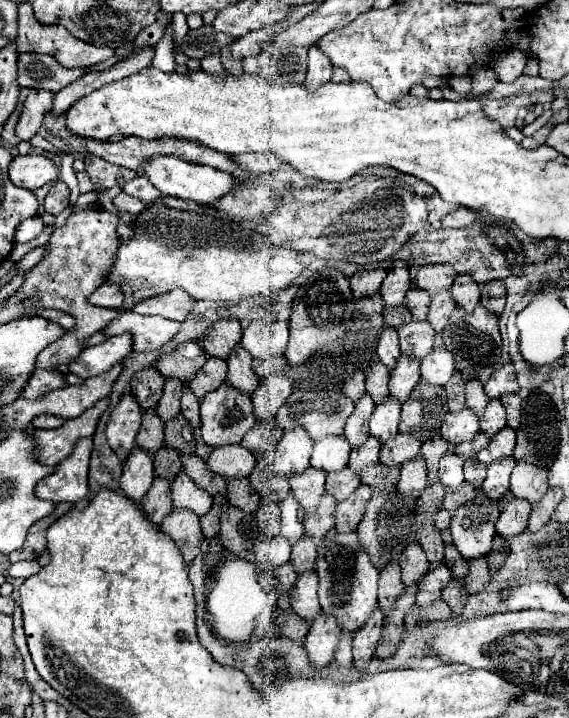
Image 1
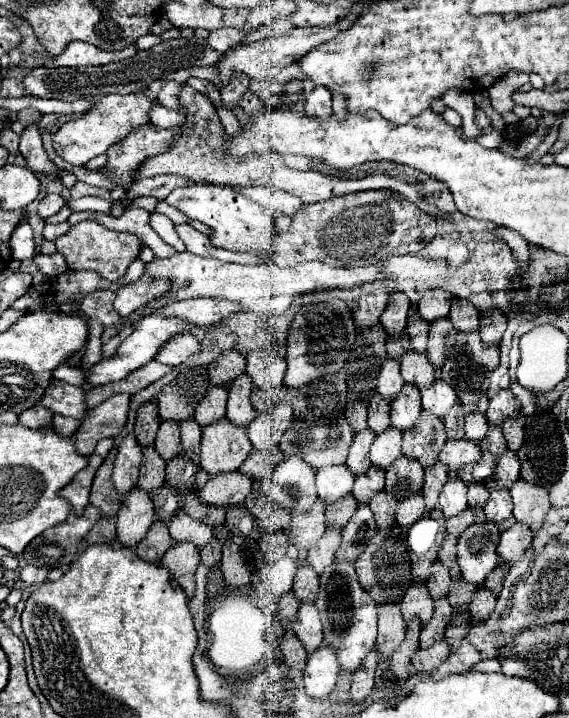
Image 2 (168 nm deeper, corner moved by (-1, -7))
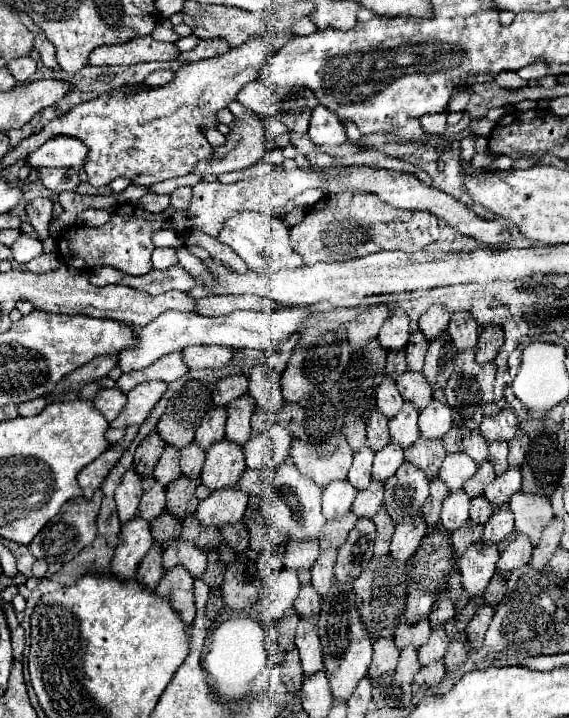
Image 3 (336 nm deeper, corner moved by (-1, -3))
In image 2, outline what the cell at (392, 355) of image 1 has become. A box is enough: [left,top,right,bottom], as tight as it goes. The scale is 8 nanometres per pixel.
[377,358,403,400]

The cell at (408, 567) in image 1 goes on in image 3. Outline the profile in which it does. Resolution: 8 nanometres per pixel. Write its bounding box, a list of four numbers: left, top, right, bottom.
[395,618,431,650]

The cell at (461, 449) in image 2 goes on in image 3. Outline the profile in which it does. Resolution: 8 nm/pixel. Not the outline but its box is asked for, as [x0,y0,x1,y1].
[439,452,477,492]

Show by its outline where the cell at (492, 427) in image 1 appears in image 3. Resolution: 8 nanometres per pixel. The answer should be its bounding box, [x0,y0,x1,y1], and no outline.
[489,442,507,476]

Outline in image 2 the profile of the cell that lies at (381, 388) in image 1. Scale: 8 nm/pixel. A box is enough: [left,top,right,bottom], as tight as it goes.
[369,392,389,434]

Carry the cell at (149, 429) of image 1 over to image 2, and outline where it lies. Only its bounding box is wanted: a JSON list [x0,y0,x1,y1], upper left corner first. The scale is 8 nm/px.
[139,446,165,492]

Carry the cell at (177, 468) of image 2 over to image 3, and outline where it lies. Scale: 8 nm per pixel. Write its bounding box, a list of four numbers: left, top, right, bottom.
[165,478,197,520]

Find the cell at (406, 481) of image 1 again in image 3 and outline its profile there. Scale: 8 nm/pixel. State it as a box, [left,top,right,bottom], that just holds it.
[391,514,427,562]

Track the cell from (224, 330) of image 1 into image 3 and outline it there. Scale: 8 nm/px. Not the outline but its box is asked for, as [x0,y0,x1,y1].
[213,374,247,408]

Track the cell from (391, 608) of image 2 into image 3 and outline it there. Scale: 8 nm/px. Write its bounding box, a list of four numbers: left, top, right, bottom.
[369,638,399,678]

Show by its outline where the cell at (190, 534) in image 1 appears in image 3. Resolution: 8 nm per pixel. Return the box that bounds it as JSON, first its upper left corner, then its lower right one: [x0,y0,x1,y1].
[157,568,195,626]

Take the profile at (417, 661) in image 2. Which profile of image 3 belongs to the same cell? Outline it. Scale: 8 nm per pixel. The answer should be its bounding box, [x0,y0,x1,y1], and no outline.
[417,662,445,686]

